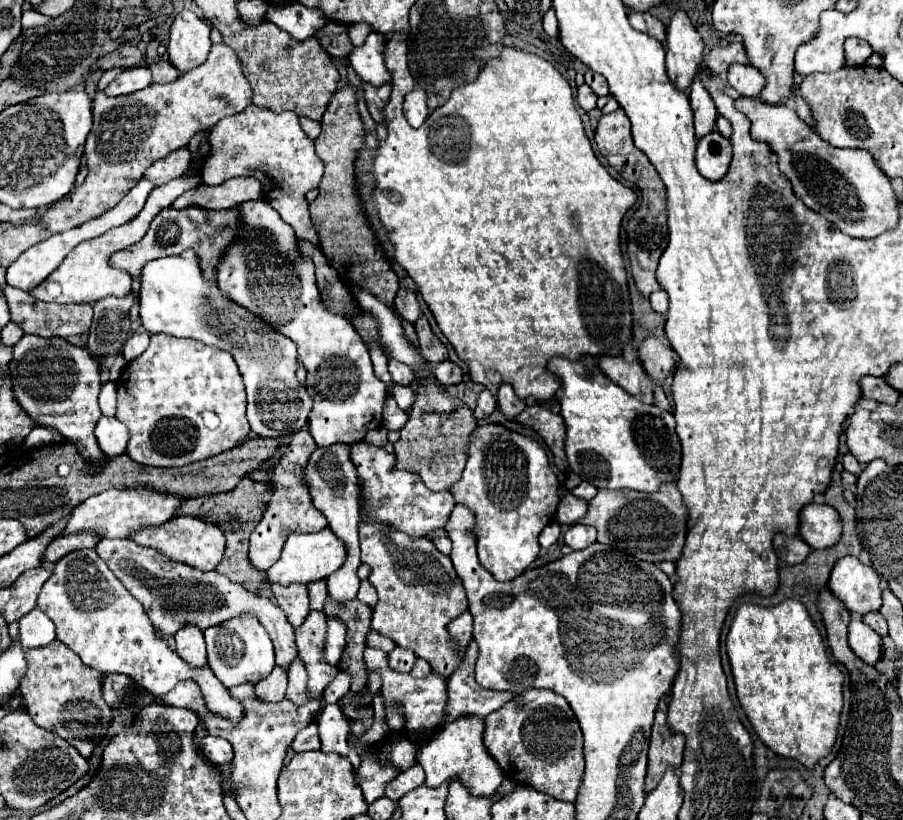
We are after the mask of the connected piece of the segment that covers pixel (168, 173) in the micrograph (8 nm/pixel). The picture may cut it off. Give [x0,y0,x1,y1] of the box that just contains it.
[143,149,191,185]

